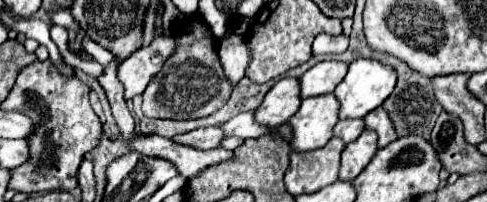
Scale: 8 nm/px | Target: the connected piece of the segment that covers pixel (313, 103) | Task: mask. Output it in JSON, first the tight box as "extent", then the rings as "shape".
{"extent":[290,93,338,153],"shape":[[[332,93],[302,99],[300,109],[290,119],[292,151],[304,153],[324,147],[332,139],[332,127],[336,123],[338,123],[338,101]]]}

